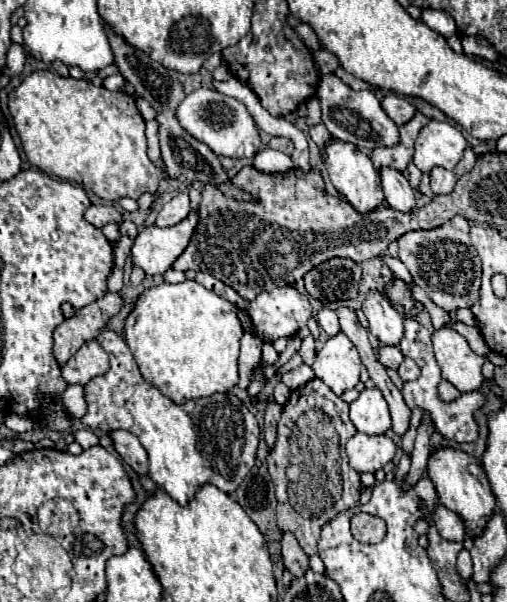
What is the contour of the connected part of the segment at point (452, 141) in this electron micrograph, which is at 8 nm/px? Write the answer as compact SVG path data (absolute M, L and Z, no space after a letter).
M431 119L415 141L413 163L423 173L429 173L433 167L455 169L455 165L463 159L465 149L467 141L457 127Z

